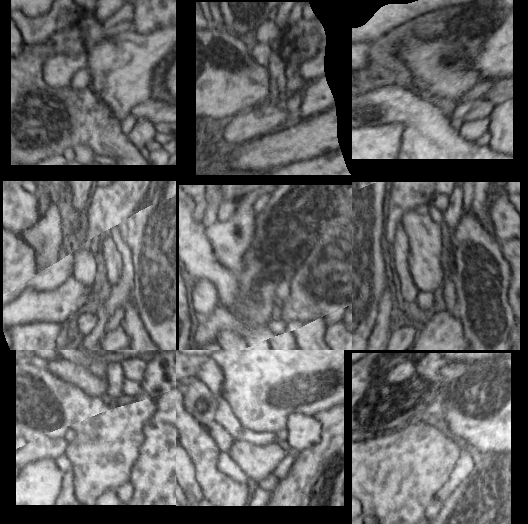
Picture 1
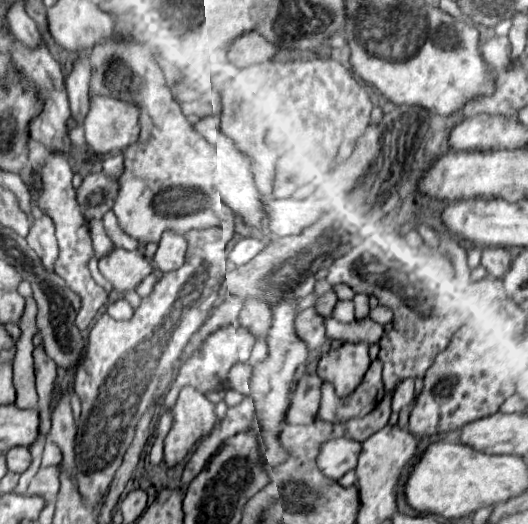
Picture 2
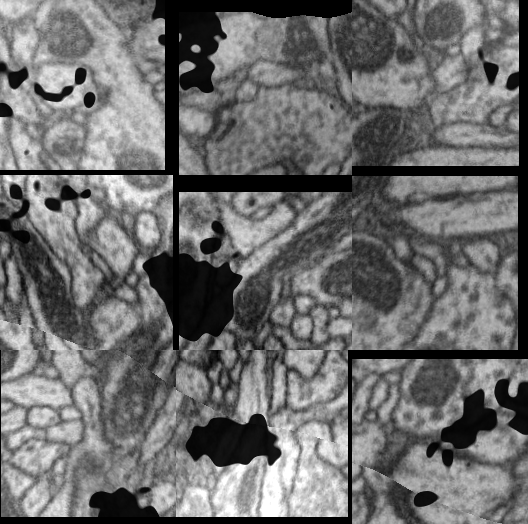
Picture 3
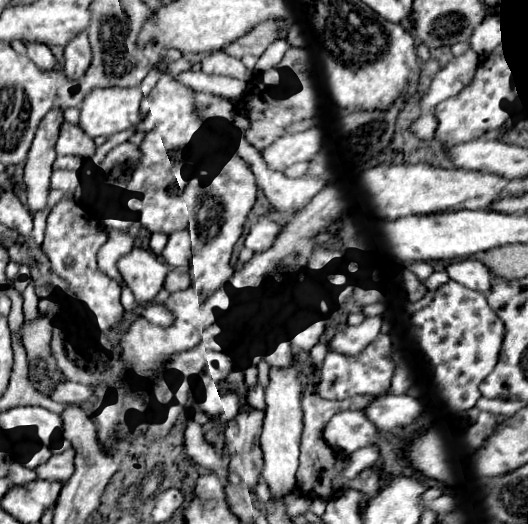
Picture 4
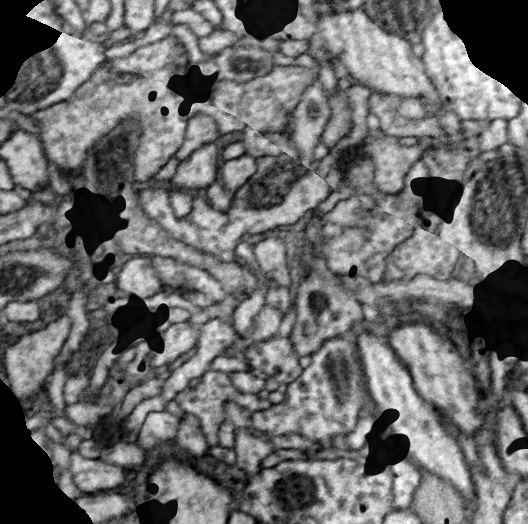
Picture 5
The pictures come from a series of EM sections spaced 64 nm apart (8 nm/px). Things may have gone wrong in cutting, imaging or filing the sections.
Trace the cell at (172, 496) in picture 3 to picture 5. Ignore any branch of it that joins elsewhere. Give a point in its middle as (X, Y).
(21, 314)

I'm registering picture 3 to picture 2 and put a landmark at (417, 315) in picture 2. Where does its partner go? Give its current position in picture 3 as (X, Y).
(375, 309)

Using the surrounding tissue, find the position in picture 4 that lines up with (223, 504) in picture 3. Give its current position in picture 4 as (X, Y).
(232, 494)

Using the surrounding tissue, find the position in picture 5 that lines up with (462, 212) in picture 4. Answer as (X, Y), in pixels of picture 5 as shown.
(456, 440)

